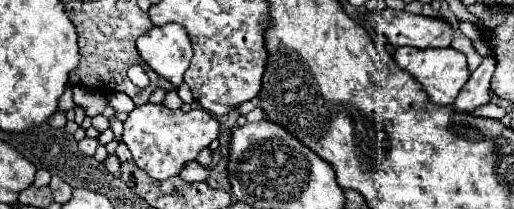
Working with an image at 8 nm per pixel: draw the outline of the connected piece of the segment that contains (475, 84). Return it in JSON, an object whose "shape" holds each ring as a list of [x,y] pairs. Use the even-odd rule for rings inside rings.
{"shape":[[[484,58],[484,62],[472,72],[470,80],[460,90],[458,98],[454,100],[454,108],[458,112],[472,112],[490,102],[490,78],[496,68],[492,58]]]}

